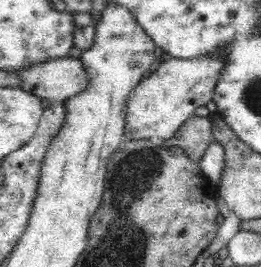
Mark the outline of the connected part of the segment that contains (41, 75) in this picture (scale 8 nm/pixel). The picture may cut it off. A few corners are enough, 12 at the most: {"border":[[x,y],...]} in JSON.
{"border":[[69,55],[19,70],[23,90],[52,103],[90,83]]}

